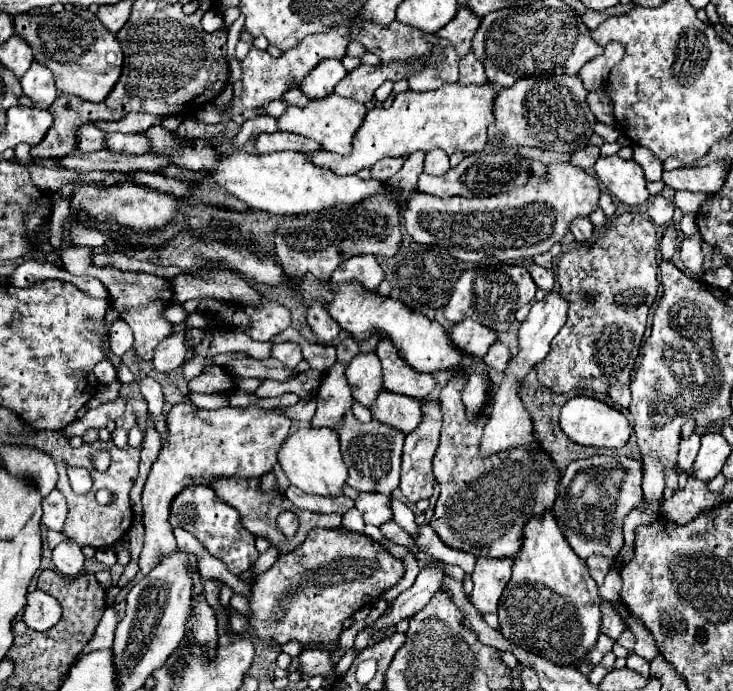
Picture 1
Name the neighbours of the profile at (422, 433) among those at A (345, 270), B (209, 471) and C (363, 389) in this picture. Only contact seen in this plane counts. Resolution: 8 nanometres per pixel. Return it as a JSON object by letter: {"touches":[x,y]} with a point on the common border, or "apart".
{"A":"apart","B":"apart","C":"apart"}

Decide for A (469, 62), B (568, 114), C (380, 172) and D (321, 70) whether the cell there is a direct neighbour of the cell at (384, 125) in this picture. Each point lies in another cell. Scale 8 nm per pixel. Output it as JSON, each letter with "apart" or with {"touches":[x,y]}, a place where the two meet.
{"A":{"touches":[471,83]},"B":{"touches":[493,114]},"C":{"touches":[387,156]},"D":"apart"}

